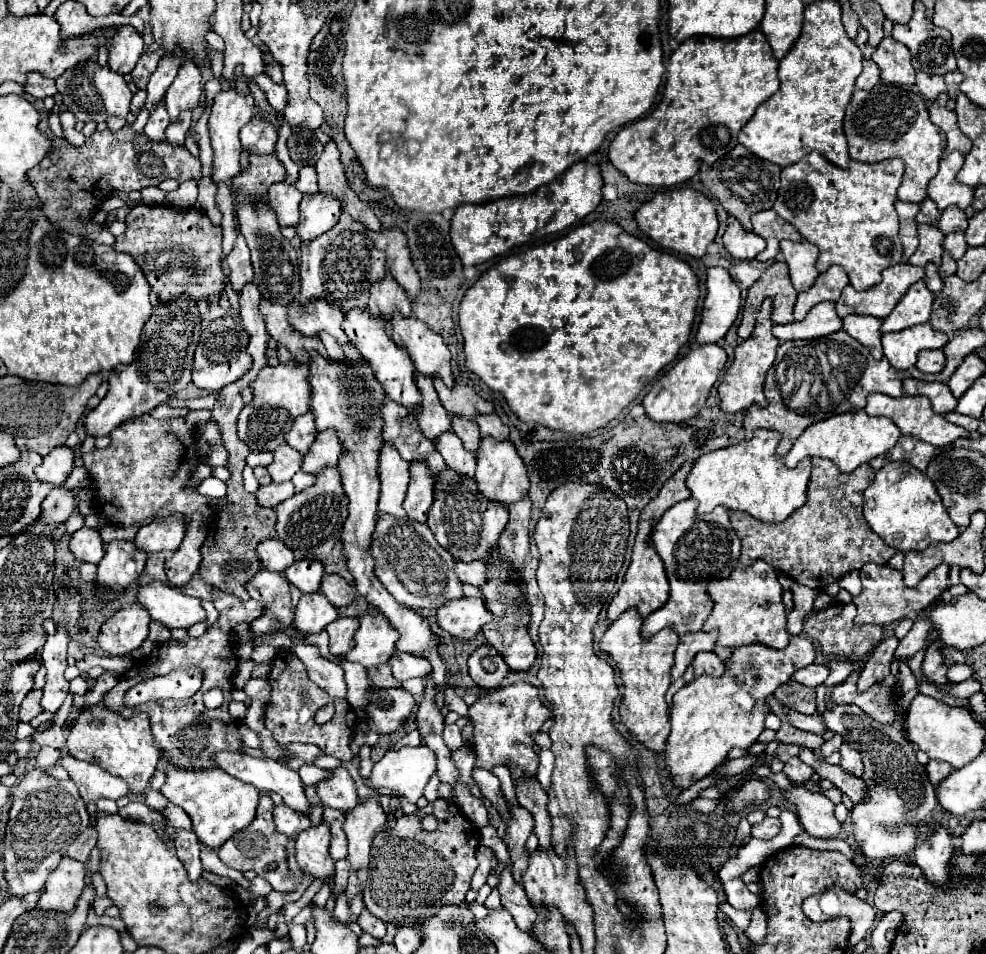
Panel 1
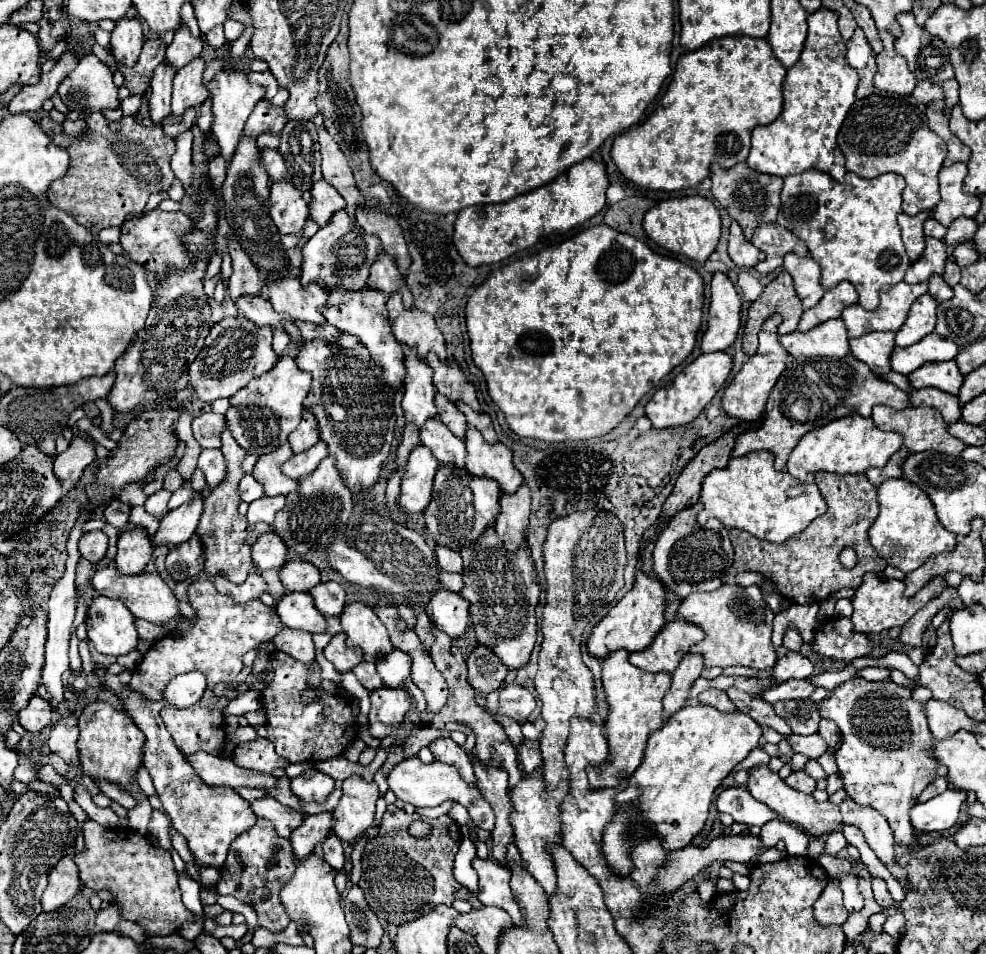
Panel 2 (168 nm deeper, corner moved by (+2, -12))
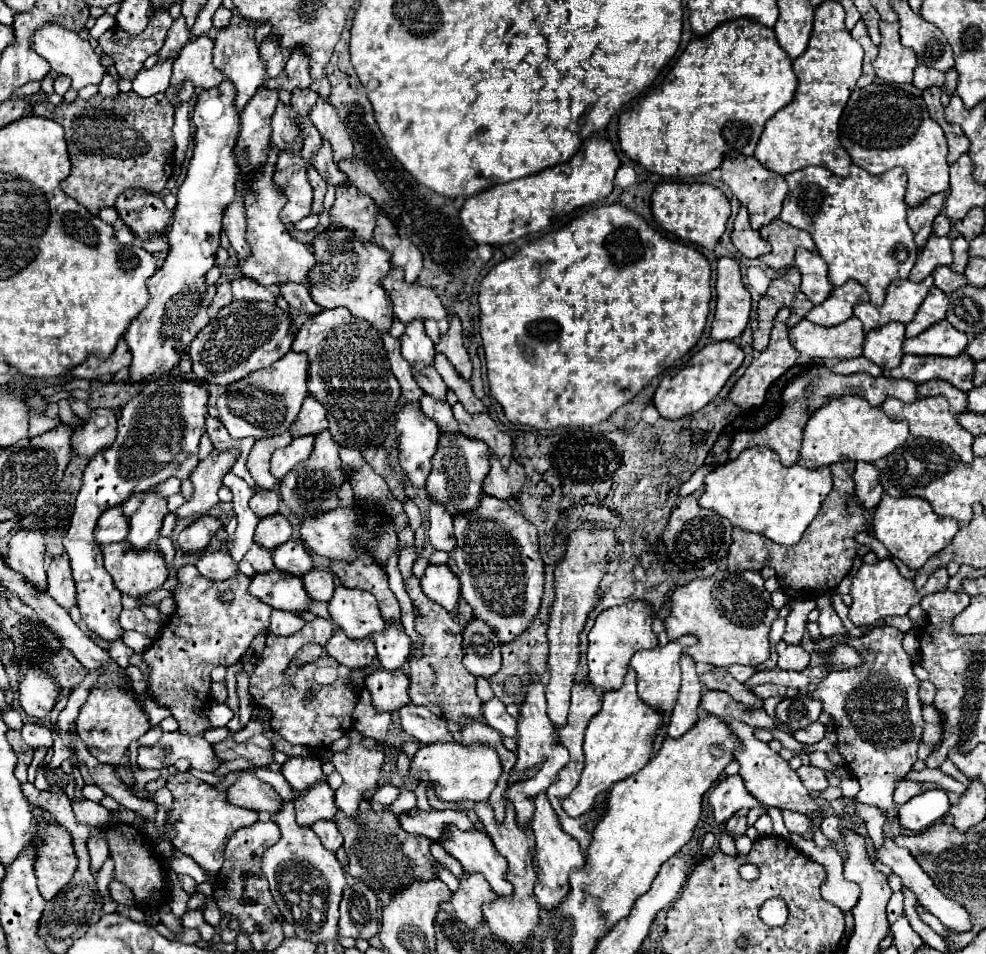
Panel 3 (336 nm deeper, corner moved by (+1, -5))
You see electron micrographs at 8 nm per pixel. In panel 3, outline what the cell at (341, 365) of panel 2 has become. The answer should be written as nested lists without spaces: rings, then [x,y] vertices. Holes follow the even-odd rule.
[[[345,307],[323,309],[303,323],[291,349],[309,355],[309,391],[325,405],[333,439],[359,451],[383,445],[391,423],[395,423],[401,387],[391,373],[381,335],[375,327],[355,319]]]

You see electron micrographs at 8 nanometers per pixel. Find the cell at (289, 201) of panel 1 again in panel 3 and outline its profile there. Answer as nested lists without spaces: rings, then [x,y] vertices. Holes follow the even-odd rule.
[[[281,151],[273,179],[289,199],[289,203],[281,209],[281,221],[291,225],[307,217],[313,203],[313,189],[307,181],[307,161],[301,155]]]

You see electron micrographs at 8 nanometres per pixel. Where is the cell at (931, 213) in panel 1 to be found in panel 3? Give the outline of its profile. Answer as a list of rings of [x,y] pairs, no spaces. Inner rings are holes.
[[[939,213],[933,221],[933,233],[943,237],[943,235],[949,235],[949,231],[951,231],[951,221],[943,213]]]

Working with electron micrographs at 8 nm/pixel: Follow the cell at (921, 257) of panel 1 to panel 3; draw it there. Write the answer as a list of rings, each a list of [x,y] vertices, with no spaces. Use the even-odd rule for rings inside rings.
[[[931,233],[925,247],[919,251],[919,259],[917,259],[909,279],[923,281],[927,275],[931,275],[935,271],[935,267],[949,265],[951,261],[953,261],[953,255],[951,255],[949,237],[937,237],[935,233]]]

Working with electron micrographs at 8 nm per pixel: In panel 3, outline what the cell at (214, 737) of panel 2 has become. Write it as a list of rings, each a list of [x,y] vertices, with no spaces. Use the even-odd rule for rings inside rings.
[[[185,565],[177,571],[177,575],[179,575],[179,589],[175,591],[177,611],[171,619],[165,621],[159,637],[143,653],[143,659],[151,669],[149,675],[145,675],[145,679],[149,681],[149,693],[153,695],[153,699],[159,705],[171,709],[173,717],[179,721],[181,733],[203,735],[203,731],[211,727],[201,711],[205,701],[209,701],[211,669],[217,665],[237,663],[251,645],[253,637],[269,625],[269,615],[271,615],[269,631],[275,635],[293,635],[305,625],[305,621],[289,611],[277,609],[271,611],[269,605],[249,595],[247,587],[251,579],[243,573],[235,575],[235,579],[217,583],[199,575],[195,565]],[[225,591],[231,591],[235,595],[231,603],[223,603],[219,599],[221,593]]]

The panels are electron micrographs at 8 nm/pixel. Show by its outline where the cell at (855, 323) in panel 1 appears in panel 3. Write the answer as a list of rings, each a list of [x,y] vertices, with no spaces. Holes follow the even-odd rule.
[[[889,323],[887,327],[867,333],[863,357],[877,363],[881,369],[899,367],[903,359],[903,341],[905,341],[905,325]]]

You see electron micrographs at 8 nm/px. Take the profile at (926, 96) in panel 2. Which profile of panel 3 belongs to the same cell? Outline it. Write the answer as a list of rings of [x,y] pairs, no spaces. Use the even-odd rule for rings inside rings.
[[[917,65],[915,67],[915,79],[913,79],[913,85],[919,87],[919,89],[927,89],[931,85],[943,85],[943,73],[937,71],[937,69],[931,69],[927,65]]]

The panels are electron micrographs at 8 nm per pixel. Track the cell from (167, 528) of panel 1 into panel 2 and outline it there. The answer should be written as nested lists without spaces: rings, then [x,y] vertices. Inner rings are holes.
[[[202,492],[196,494],[192,502],[182,504],[176,510],[170,510],[162,520],[158,532],[152,536],[152,542],[156,546],[174,548],[182,542],[188,542],[188,538],[196,532],[200,514],[202,514]]]

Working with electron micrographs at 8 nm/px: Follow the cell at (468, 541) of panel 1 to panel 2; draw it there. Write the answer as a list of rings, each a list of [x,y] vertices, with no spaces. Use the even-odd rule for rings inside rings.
[[[440,466],[440,470],[436,472],[432,502],[424,510],[424,520],[428,538],[432,538],[438,546],[446,546],[454,552],[460,552],[462,548],[476,542],[488,528],[494,526],[498,516],[500,488],[494,480],[468,476],[466,472],[452,468],[456,466]]]

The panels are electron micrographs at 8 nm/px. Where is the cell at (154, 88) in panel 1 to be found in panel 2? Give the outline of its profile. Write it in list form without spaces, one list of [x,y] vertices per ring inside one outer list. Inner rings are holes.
[[[182,26],[176,34],[172,44],[166,48],[166,64],[172,66],[174,70],[180,70],[186,66],[190,60],[198,58],[202,52],[200,48],[200,38],[194,38],[186,26]]]

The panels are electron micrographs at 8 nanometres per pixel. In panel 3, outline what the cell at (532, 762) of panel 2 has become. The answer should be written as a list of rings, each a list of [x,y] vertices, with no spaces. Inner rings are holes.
[[[497,697],[483,703],[483,719],[487,721],[489,727],[497,729],[501,735],[507,735],[507,737],[515,739],[517,721],[507,713],[505,705]]]

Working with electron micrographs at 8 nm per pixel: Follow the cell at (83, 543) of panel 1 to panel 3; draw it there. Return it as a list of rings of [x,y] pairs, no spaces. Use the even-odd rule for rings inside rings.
[[[121,505],[107,509],[99,517],[97,527],[95,527],[95,539],[101,545],[123,541],[127,537],[127,533],[129,533],[129,519],[125,517]]]

